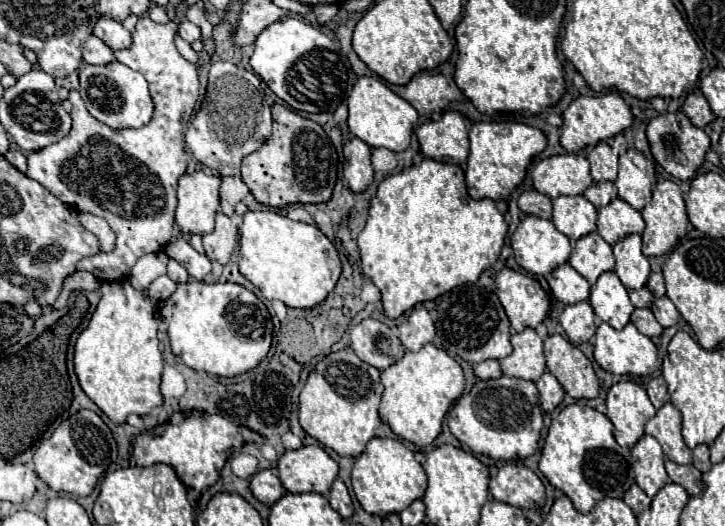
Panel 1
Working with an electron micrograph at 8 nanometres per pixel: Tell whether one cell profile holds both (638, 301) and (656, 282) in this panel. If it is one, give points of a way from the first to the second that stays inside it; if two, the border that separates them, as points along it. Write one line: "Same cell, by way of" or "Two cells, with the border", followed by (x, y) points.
Two cells, with the border (647, 285), (647, 288), (649, 288), (649, 290), (653, 293), (653, 296), (656, 299)

